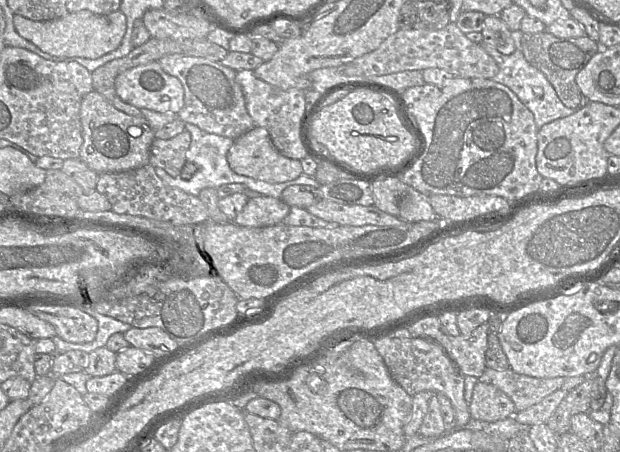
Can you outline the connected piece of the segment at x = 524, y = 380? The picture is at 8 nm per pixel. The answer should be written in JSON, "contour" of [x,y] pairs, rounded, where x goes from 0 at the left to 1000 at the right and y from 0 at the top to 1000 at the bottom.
{"contour":[[[784,812],[773,841],[811,865],[827,887],[832,912],[840,912],[903,861],[911,834],[866,836],[832,825],[823,812],[816,816]]]}

